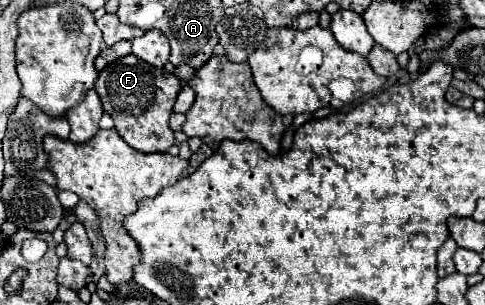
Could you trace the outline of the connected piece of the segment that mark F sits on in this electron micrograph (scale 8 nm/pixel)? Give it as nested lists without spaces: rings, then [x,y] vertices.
[[[135,55],[121,57],[115,63],[107,65],[95,81],[95,91],[103,101],[105,113],[113,117],[117,133],[127,145],[143,153],[167,151],[175,143],[173,131],[169,127],[169,117],[181,87],[183,85],[175,73],[147,65]]]

